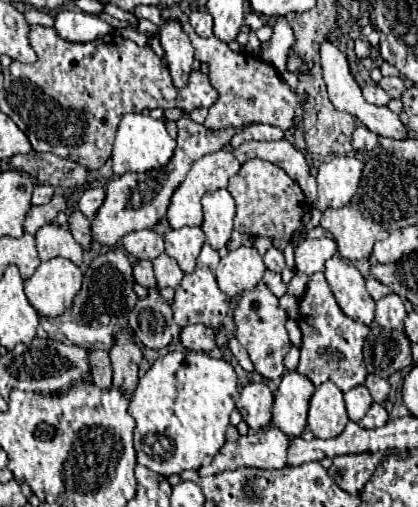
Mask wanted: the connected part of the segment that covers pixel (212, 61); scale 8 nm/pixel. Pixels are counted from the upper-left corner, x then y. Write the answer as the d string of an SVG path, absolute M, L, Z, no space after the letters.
M189 22L183 24L183 30L191 38L191 44L195 48L195 60L203 60L209 66L209 82L219 92L217 102L209 108L209 116L203 122L205 128L219 130L227 126L241 126L247 122L271 124L285 132L293 128L295 106L299 104L299 96L289 90L289 86L281 80L279 72L273 72L273 68L269 68L269 64L263 62L257 54L233 52L223 40L215 36L197 36Z

